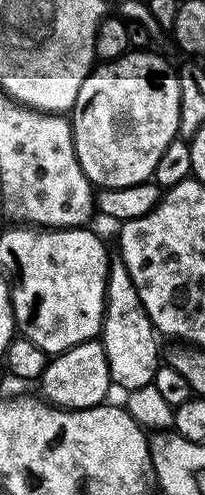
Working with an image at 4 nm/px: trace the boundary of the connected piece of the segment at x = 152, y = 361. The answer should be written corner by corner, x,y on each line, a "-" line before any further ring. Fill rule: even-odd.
124,261
109,262
107,295
104,297
104,328
102,340
106,351
106,363
110,367
113,386
118,390
131,391
153,384
156,370
162,364
162,349
156,346
158,334
150,315
138,296

